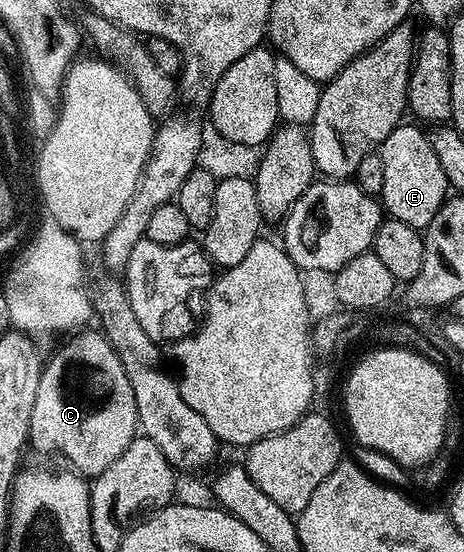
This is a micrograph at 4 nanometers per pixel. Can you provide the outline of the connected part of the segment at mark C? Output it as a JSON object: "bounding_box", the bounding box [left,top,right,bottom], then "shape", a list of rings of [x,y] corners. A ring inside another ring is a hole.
{"bounding_box":[29,330,140,478],"shape":[[[82,330],[71,335],[70,340],[51,360],[45,361],[40,374],[40,386],[36,386],[36,406],[32,406],[29,447],[42,456],[63,456],[70,460],[69,467],[86,478],[100,475],[133,442],[140,425],[136,414],[136,398],[132,386],[128,386],[128,374],[101,331]]]}

